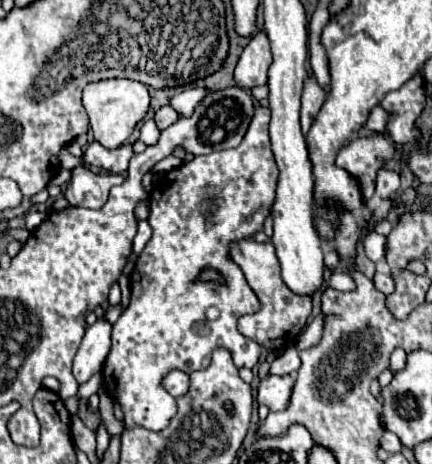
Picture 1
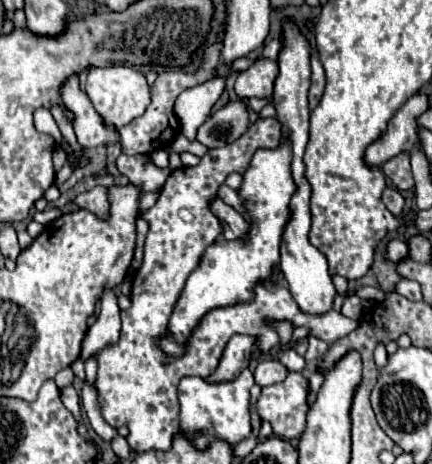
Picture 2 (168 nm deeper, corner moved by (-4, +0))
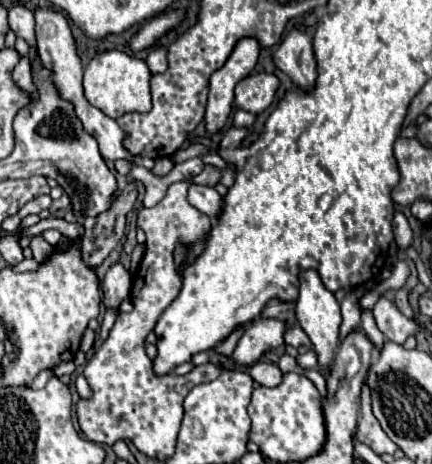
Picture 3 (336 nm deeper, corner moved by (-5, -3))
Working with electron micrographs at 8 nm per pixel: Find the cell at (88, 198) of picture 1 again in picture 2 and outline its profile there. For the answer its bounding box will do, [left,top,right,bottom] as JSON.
[32,208,61,226]

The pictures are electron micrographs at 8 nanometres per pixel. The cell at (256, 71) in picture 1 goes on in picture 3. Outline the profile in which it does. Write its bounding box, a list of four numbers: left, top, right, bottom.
[234,73,278,115]

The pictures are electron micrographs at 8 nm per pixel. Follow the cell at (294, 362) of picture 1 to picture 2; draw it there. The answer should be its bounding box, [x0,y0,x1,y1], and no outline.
[253,360,289,386]

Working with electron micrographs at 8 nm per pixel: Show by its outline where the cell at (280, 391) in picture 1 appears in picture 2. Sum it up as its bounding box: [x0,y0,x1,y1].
[257,372,307,438]

